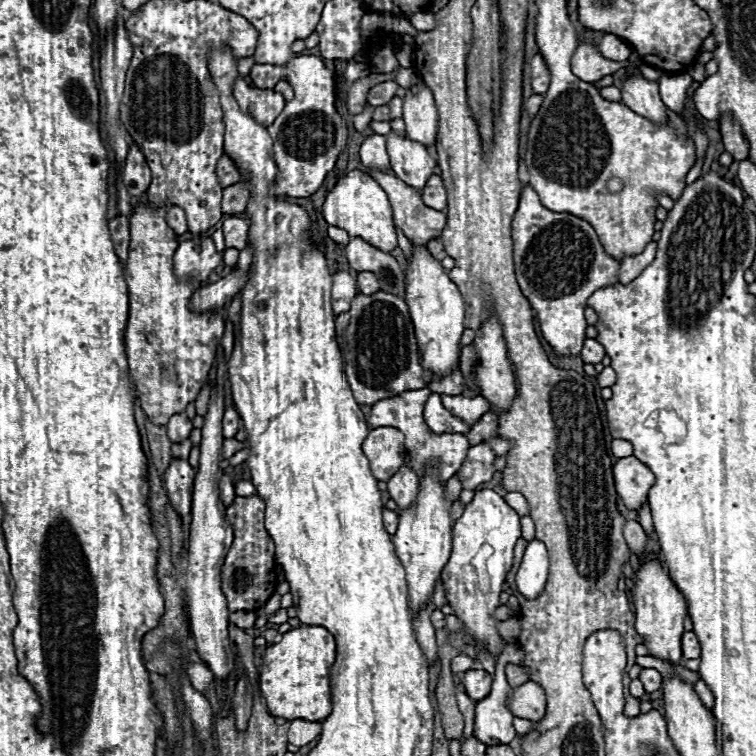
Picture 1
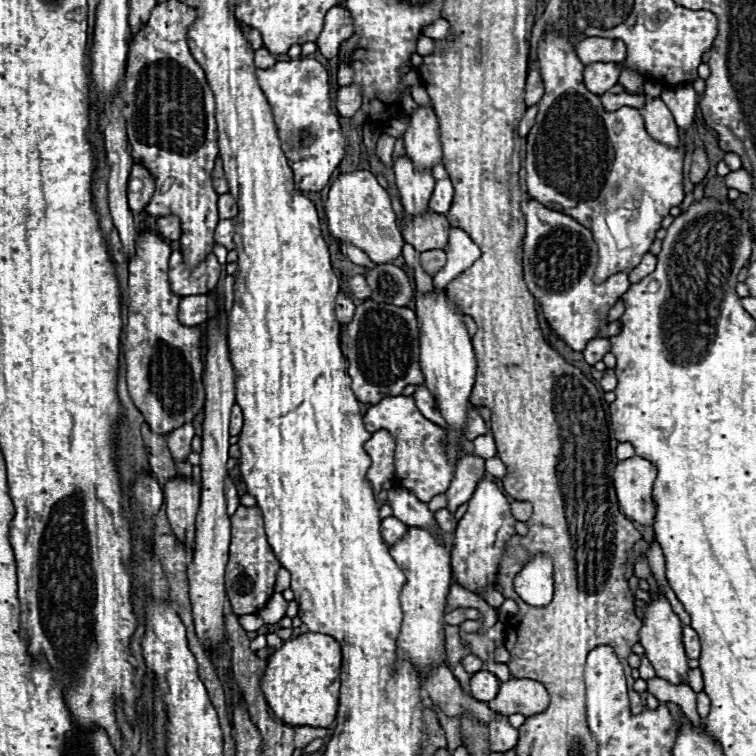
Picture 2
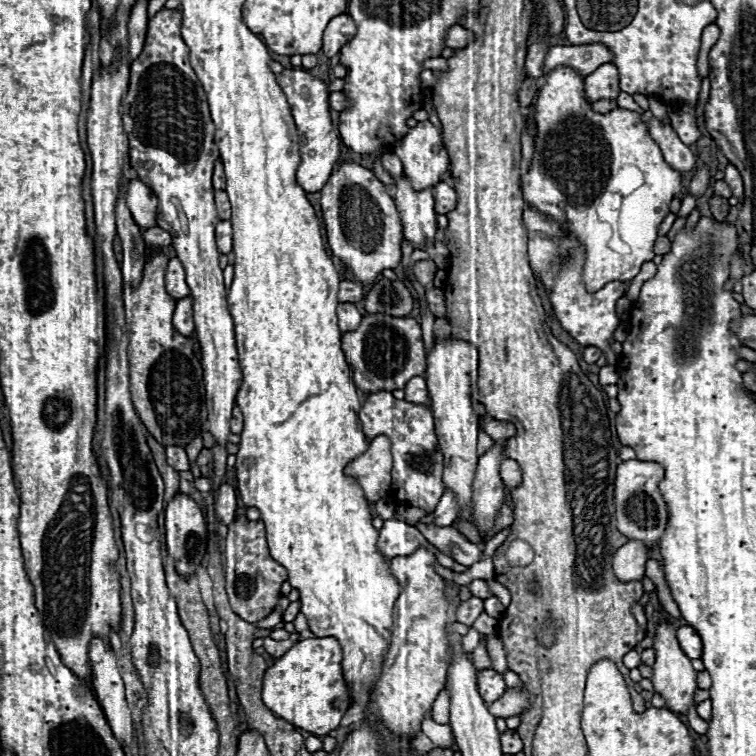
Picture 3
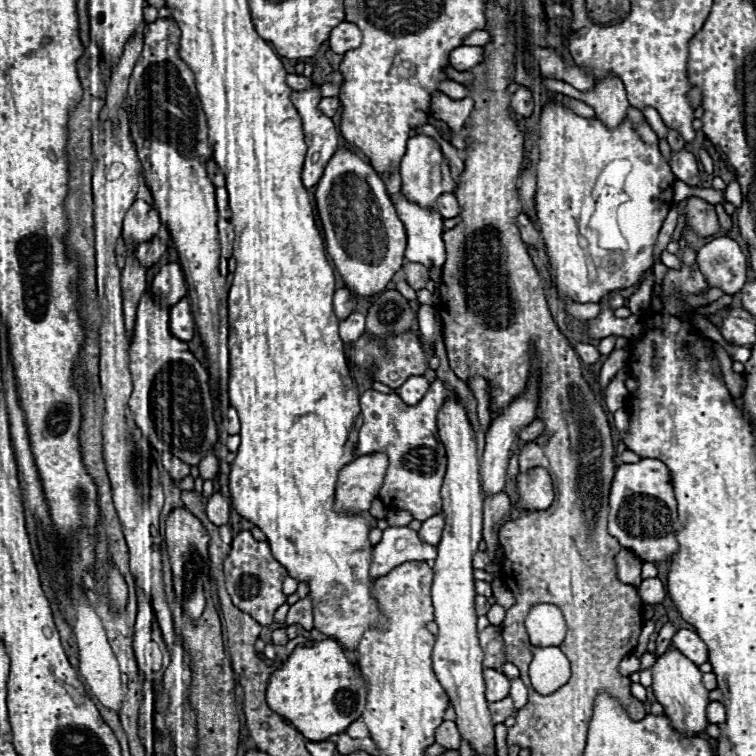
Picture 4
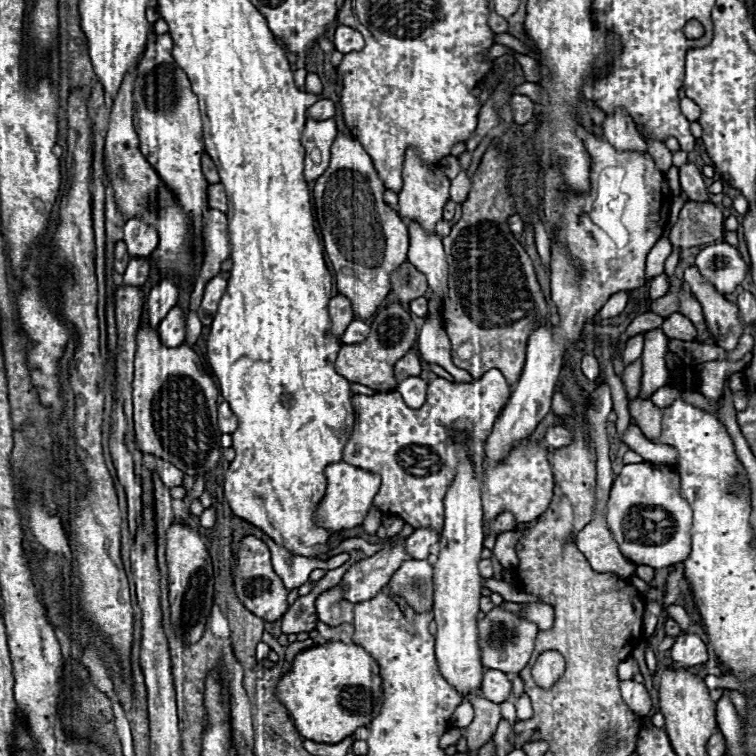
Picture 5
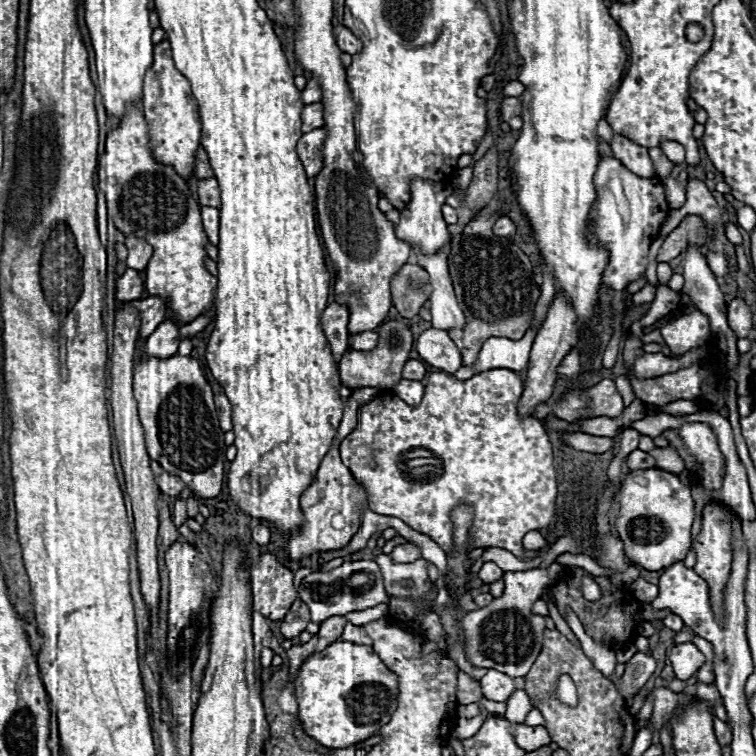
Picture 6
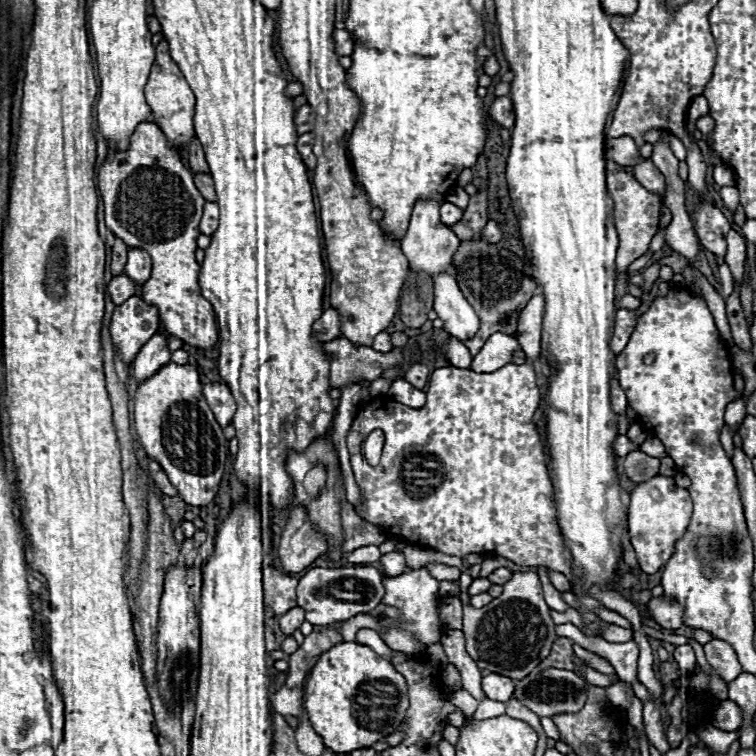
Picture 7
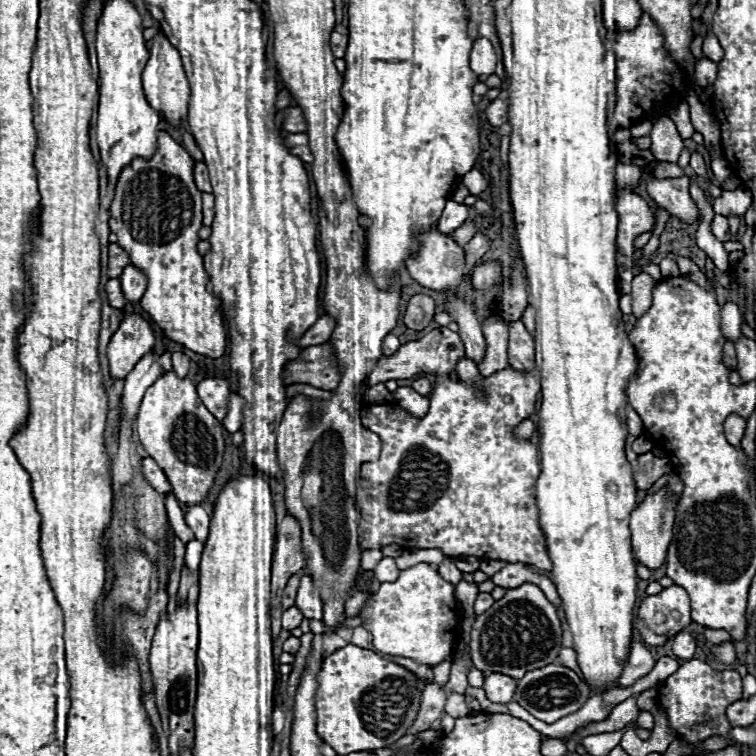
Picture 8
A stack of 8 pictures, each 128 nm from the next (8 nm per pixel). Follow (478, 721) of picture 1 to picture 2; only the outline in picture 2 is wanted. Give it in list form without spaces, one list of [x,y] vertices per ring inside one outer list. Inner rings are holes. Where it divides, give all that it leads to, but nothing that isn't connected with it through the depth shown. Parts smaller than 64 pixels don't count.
[[[496,714],[496,720],[490,722],[488,728],[490,728],[490,740],[492,740],[492,750],[494,752],[508,752],[516,746],[518,730],[508,724],[506,716]]]

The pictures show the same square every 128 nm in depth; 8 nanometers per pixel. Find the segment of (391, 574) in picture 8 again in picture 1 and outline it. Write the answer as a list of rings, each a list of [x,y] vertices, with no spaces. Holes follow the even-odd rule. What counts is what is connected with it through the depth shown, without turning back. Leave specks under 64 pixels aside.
[[[476,444],[468,450],[466,462],[458,470],[464,490],[476,490],[476,486],[488,482],[494,474],[494,452],[488,444]]]

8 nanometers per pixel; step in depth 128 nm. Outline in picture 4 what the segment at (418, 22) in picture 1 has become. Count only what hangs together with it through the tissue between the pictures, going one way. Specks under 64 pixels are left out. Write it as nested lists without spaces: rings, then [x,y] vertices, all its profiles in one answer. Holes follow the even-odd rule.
[[[476,30],[468,36],[468,40],[464,40],[466,46],[486,46],[492,40],[492,36],[486,30]]]

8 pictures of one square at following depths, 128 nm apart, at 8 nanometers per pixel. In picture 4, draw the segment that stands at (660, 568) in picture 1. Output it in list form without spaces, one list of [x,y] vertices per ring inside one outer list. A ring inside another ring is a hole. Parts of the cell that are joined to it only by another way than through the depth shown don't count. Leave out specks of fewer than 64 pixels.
[[[674,648],[662,654],[652,668],[652,688],[654,688],[656,700],[664,706],[664,714],[670,718],[672,728],[680,736],[694,738],[696,734],[706,730],[706,726],[710,724],[706,718],[706,708],[710,704],[710,698],[708,698],[710,692],[702,684],[702,672],[686,656],[682,656]]]

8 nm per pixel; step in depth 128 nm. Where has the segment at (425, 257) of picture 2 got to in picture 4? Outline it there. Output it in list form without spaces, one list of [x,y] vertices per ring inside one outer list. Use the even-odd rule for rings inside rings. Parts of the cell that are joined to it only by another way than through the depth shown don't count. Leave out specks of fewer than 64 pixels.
[[[404,264],[404,276],[406,276],[406,282],[414,288],[414,290],[422,290],[426,288],[428,284],[428,270],[422,266],[422,264]]]

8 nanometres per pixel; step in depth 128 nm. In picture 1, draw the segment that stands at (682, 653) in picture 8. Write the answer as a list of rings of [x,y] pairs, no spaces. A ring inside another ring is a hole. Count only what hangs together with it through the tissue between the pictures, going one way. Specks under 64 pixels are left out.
[[[684,632],[682,636],[682,654],[684,658],[700,658],[700,644],[694,632]]]

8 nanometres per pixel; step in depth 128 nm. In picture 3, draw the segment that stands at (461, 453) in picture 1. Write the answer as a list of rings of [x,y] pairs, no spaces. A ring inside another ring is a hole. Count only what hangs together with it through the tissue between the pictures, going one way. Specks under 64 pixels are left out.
[[[390,392],[370,394],[360,410],[360,420],[364,422],[364,436],[372,442],[376,436],[388,436],[392,442],[392,498],[422,508],[426,514],[434,512],[440,496],[444,494],[442,486],[442,454],[434,434],[432,412],[424,404],[412,404],[406,400],[394,398]]]

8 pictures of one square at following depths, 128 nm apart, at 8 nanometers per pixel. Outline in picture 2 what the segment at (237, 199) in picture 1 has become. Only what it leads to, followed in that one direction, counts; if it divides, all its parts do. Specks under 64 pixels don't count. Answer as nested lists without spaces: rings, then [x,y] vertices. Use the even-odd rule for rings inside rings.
[[[220,194],[218,196],[218,214],[220,214],[220,220],[236,216],[236,202],[230,194]]]

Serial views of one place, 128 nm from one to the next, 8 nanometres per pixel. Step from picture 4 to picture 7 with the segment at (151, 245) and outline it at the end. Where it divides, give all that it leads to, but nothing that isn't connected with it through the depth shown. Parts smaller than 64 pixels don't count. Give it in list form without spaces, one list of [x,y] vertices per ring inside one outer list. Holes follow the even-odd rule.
[[[124,274],[120,276],[114,276],[108,284],[108,292],[110,292],[110,298],[112,302],[118,306],[118,304],[124,304],[130,296],[136,294],[136,286],[132,284],[132,280]]]

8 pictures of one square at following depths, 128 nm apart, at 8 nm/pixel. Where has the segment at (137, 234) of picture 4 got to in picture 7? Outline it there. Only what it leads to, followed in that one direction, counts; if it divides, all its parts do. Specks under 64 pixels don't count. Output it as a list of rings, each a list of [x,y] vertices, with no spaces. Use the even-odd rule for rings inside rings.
[[[132,248],[128,252],[128,262],[126,262],[126,268],[124,268],[124,274],[136,284],[136,286],[142,286],[148,278],[150,278],[150,260],[148,260],[148,254],[146,252],[140,252],[136,248]]]

